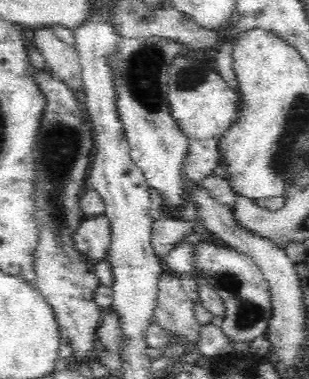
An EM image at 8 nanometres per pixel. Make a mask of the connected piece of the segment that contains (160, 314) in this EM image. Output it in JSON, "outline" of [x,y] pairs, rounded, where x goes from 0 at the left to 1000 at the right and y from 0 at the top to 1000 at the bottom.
{"outline":[[[531,715],[511,734],[511,781],[505,781],[505,813],[498,813],[498,834],[492,850],[518,858],[544,887],[550,887],[550,908],[518,918],[528,942],[553,947],[557,955],[592,942],[595,931],[612,931],[631,913],[605,918],[602,905],[644,905],[647,871],[654,858],[628,831],[628,797],[595,773],[583,731],[553,718]]]}

